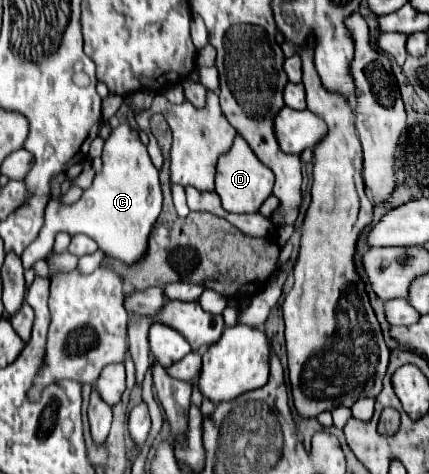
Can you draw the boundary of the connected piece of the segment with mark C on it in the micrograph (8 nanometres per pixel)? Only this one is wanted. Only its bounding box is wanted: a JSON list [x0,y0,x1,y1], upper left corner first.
[22,125,162,269]

